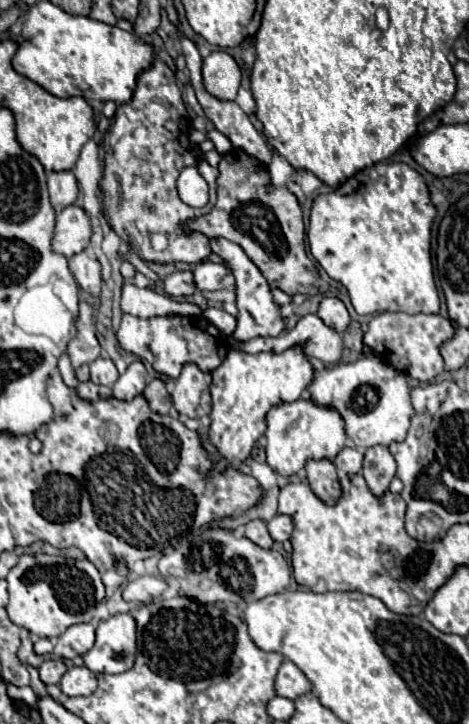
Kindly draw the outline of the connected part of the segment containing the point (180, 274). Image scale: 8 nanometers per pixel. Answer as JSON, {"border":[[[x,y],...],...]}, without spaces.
{"border":[[[177,270],[163,278],[163,290],[169,296],[191,296],[195,292],[193,274],[189,270]]]}

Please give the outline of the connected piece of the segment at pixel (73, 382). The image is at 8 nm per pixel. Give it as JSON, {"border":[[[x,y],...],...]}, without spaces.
{"border":[[[63,354],[63,356],[59,358],[59,372],[61,372],[61,378],[63,378],[63,382],[65,382],[67,386],[75,388],[75,386],[79,384],[79,380],[75,378],[75,372],[73,372],[73,366],[71,366],[67,354]]]}

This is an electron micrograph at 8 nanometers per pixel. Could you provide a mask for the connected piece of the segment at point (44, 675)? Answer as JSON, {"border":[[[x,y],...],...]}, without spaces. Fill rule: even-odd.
{"border":[[[55,658],[55,660],[45,660],[41,666],[39,666],[39,674],[41,674],[41,680],[45,684],[59,684],[59,680],[63,678],[63,674],[67,672],[67,666],[63,664],[63,660]]]}

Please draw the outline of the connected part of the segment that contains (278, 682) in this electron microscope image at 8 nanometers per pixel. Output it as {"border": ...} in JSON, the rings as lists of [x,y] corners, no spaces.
{"border":[[[285,660],[277,672],[277,678],[275,678],[275,690],[279,696],[283,698],[295,698],[295,696],[301,696],[303,692],[309,692],[311,690],[311,684],[309,680],[305,678],[305,674],[295,666],[291,664],[289,660]]]}

